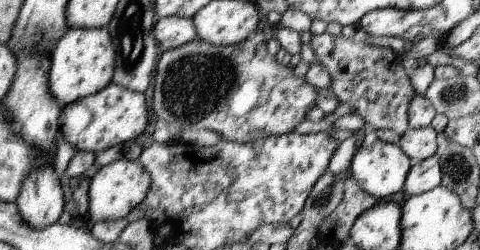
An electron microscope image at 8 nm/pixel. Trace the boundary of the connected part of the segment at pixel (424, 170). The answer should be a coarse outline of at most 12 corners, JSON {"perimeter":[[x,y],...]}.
{"perimeter":[[434,155],[410,167],[403,190],[413,196],[441,183]]}

